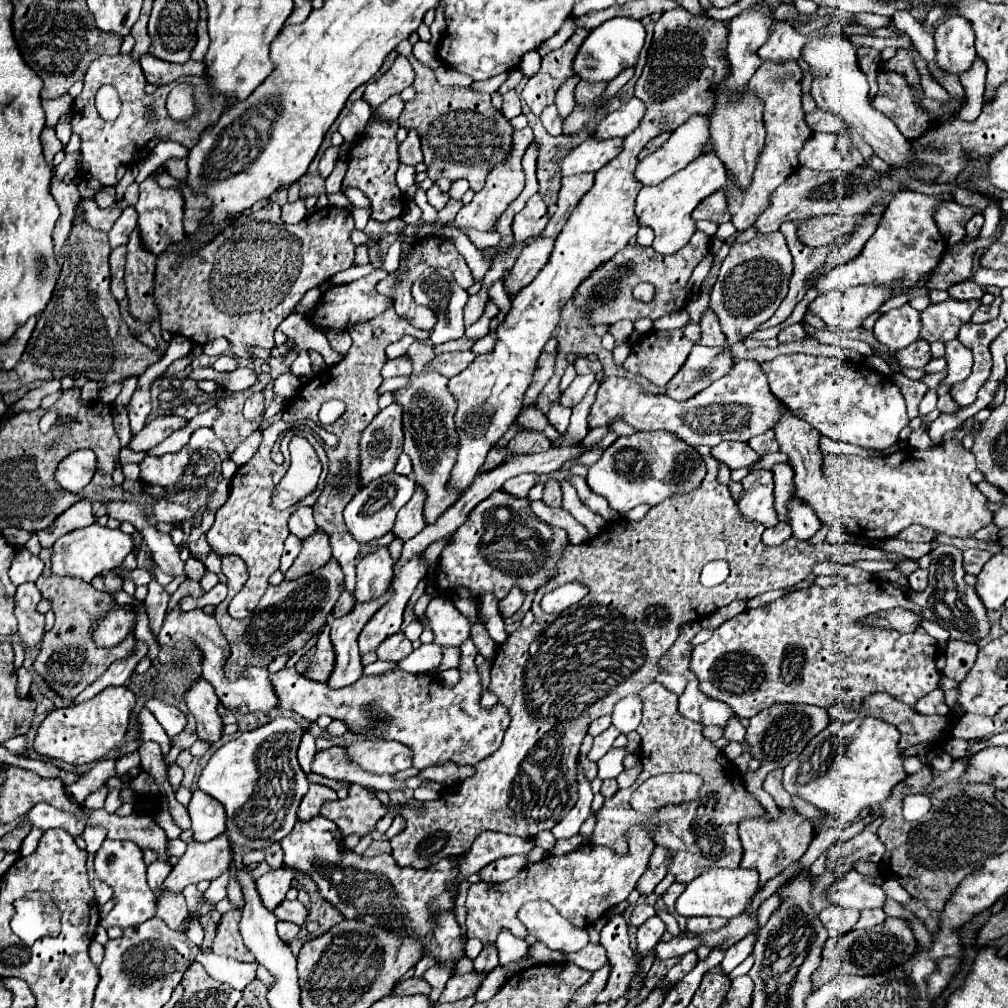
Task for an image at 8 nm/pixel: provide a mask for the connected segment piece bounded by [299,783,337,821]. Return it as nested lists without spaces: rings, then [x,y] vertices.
[[[311,783],[307,795],[303,797],[303,803],[299,805],[299,819],[307,821],[307,819],[319,815],[321,803],[331,801],[331,799],[337,799],[337,793],[333,789],[325,787],[325,785],[319,785],[319,783]]]

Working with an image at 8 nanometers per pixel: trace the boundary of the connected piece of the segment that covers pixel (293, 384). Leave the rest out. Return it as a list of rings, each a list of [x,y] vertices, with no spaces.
[[[283,373],[275,379],[275,385],[273,385],[273,391],[275,395],[281,395],[285,399],[291,399],[299,393],[301,389],[301,381],[293,375],[293,373]]]

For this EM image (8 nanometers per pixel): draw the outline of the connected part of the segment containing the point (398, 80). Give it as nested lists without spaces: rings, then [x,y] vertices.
[[[397,57],[393,61],[393,65],[377,79],[367,83],[363,99],[375,109],[379,107],[383,101],[387,101],[393,95],[399,95],[405,87],[409,87],[413,83],[413,67],[407,61],[407,57]]]

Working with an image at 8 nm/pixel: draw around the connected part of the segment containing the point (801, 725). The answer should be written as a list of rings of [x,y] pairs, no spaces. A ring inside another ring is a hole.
[[[775,703],[767,709],[763,709],[759,715],[749,719],[749,727],[745,733],[745,743],[749,747],[749,753],[761,763],[761,767],[767,767],[767,771],[785,767],[807,743],[823,731],[823,727],[829,723],[827,709],[819,709],[815,705],[783,705]]]

